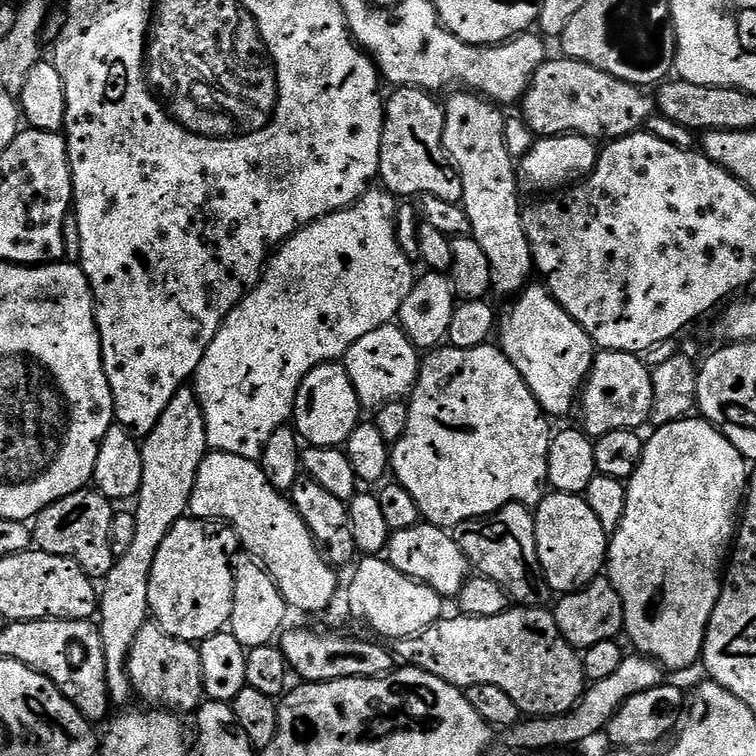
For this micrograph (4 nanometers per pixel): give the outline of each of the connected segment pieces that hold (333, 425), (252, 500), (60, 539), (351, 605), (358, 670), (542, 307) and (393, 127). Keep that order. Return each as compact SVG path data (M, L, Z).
M340 362L319 364L298 386L296 401L292 407L292 420L296 435L305 445L313 448L340 448L347 445L350 434L362 423L362 405L350 382L350 374Z
M215 450L209 451L194 482L194 490L190 494L188 512L195 519L209 522L223 522L234 529L237 541L247 555L260 561L260 565L268 571L270 578L278 586L289 609L300 612L324 612L332 604L336 596L337 569L324 558L324 553L316 545L316 539L310 534L306 522L292 505L285 493L274 490L270 482L266 482L266 474L255 460L238 458L238 454L226 454Z
M81 490L46 506L34 517L32 543L46 554L73 560L93 581L103 581L110 574L117 556L110 546L110 526L114 504L95 490Z
M369 556L361 559L355 568L356 573L348 584L348 608L358 619L365 620L377 632L377 637L385 636L380 638L388 642L405 640L426 630L445 615L445 597L438 595L430 586L411 580L387 559Z
M296 628L293 632L285 631L279 641L288 660L288 667L293 673L300 675L304 682L319 682L322 680L345 680L355 676L371 678L387 676L397 667L398 660L391 651L383 648L383 643L372 640L354 640L348 636L323 636L320 632L307 632L304 628Z
M529 283L511 304L512 309L498 320L500 351L514 362L544 413L552 418L570 415L572 407L575 404L577 407L581 399L582 389L592 372L592 361L596 359L597 349L592 339L570 314L566 314L543 283Z
M397 87L384 105L384 129L380 147L381 184L393 197L437 196L451 204L463 201L462 178L444 145L444 109L435 95L423 88Z

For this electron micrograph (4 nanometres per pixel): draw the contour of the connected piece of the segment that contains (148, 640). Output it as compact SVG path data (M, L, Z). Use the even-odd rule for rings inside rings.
M149 622L142 626L138 638L134 640L134 646L130 648L128 655L128 677L132 683L133 693L137 697L141 696L144 700L149 700L149 705L159 706L173 714L195 714L199 712L201 704L206 697L204 694L204 679L202 678L202 658L200 649L191 640L179 640L166 630L162 630L160 625L155 622Z

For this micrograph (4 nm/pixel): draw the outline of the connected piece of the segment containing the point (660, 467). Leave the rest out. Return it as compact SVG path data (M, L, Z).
M685 418L678 422L661 424L655 429L656 433L644 441L644 453L638 470L634 470L632 477L626 481L626 510L622 514L622 522L615 532L611 533L608 541L608 558L606 561L606 578L618 590L618 598L622 598L624 607L624 632L632 639L637 653L649 656L662 668L688 668L692 663L701 659L704 650L704 638L708 634L708 623L712 617L714 606L720 597L722 587L722 573L726 568L726 561L730 556L730 549L734 544L734 537L738 531L734 521L746 500L748 482L750 479L749 461L744 459L731 442L719 432L713 424L703 418Z

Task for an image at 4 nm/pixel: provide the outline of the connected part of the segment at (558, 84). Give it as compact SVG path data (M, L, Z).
M559 58L545 59L537 70L522 101L522 119L537 137L584 136L593 142L616 140L641 131L654 116L654 100L643 87L614 78L586 62Z

